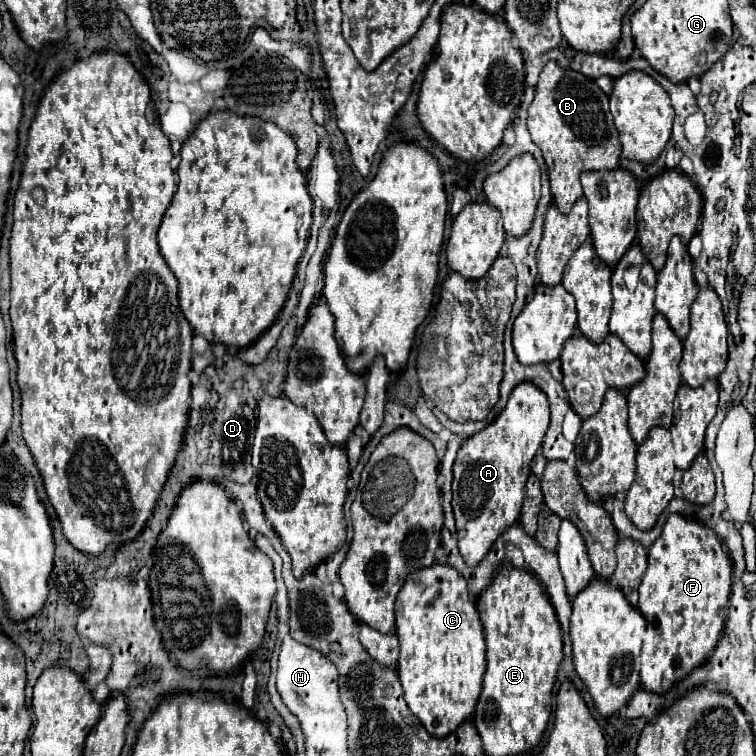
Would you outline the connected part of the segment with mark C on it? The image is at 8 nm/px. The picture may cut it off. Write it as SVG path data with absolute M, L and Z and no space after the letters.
M439 563L415 571L407 577L403 589L397 595L395 615L395 635L399 637L401 645L397 675L403 685L405 701L409 709L419 717L427 733L433 737L447 737L447 733L453 733L463 721L473 717L485 675L485 637L477 607L467 591L467 581L463 581L463 577L449 565Z

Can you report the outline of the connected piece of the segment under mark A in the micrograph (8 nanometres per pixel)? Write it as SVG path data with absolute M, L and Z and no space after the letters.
M519 383L509 401L507 407L501 411L501 415L485 427L481 433L469 437L463 447L457 453L457 461L453 467L453 513L457 521L457 545L467 561L467 565L479 565L483 557L491 551L497 537L507 531L513 523L519 521L523 497L525 497L525 483L529 477L529 463L533 461L535 453L541 449L545 433L549 427L549 401L543 391L539 391L531 383Z

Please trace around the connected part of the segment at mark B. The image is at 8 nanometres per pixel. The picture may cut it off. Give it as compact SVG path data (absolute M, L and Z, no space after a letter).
M549 61L539 75L535 99L529 107L527 127L533 143L541 149L549 169L553 203L561 213L569 213L575 201L583 199L579 175L583 171L611 171L619 167L621 145L613 117L609 113L609 97L585 75L563 69Z

